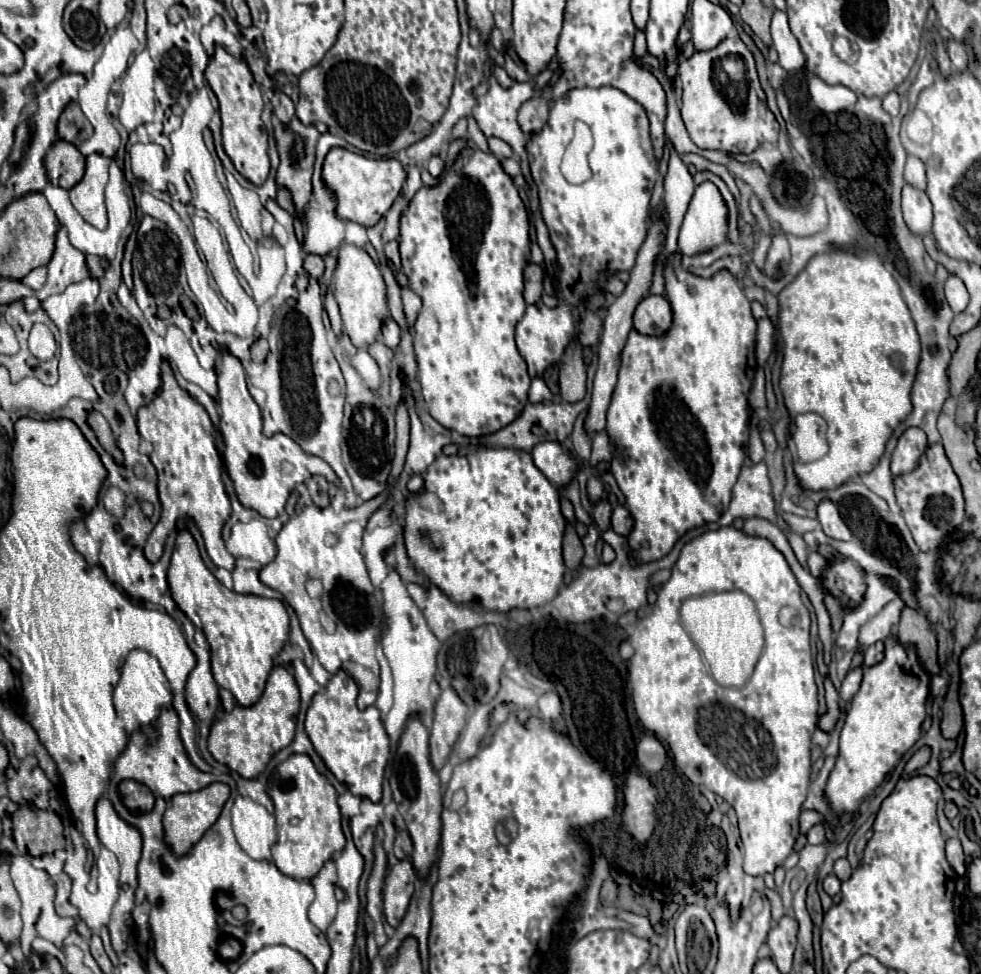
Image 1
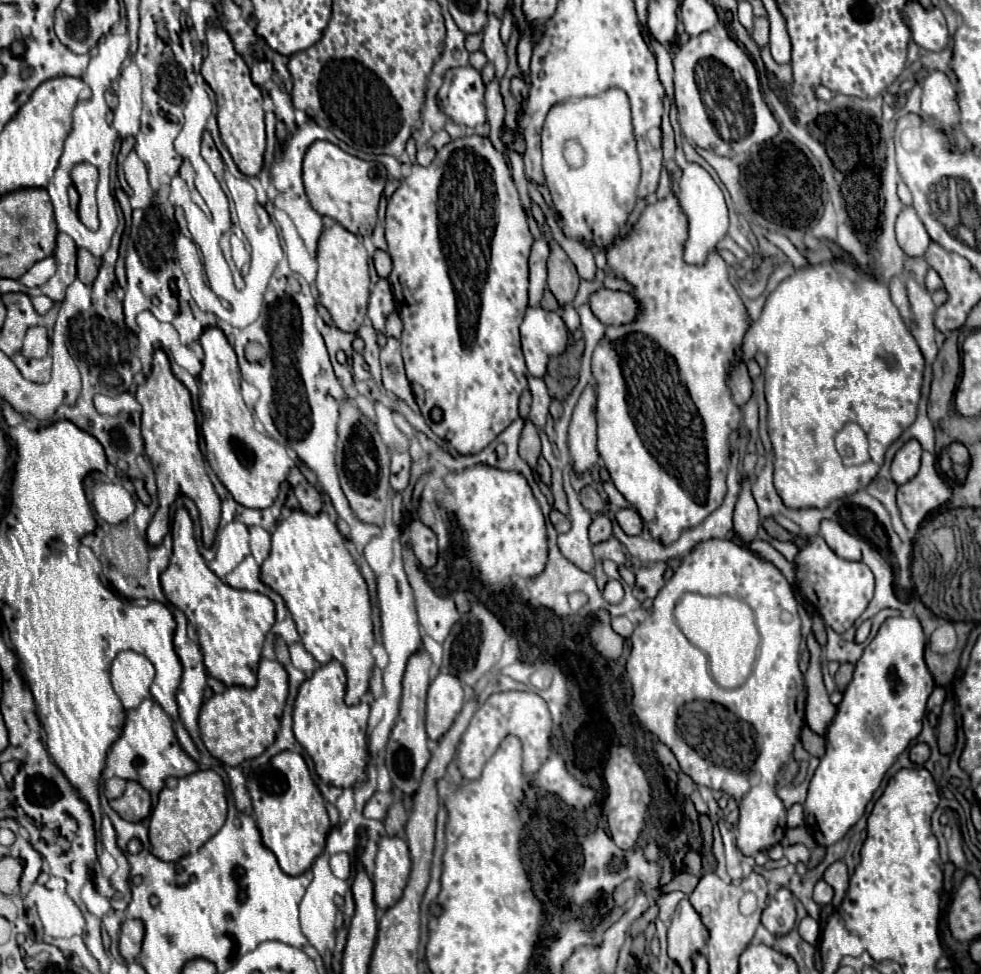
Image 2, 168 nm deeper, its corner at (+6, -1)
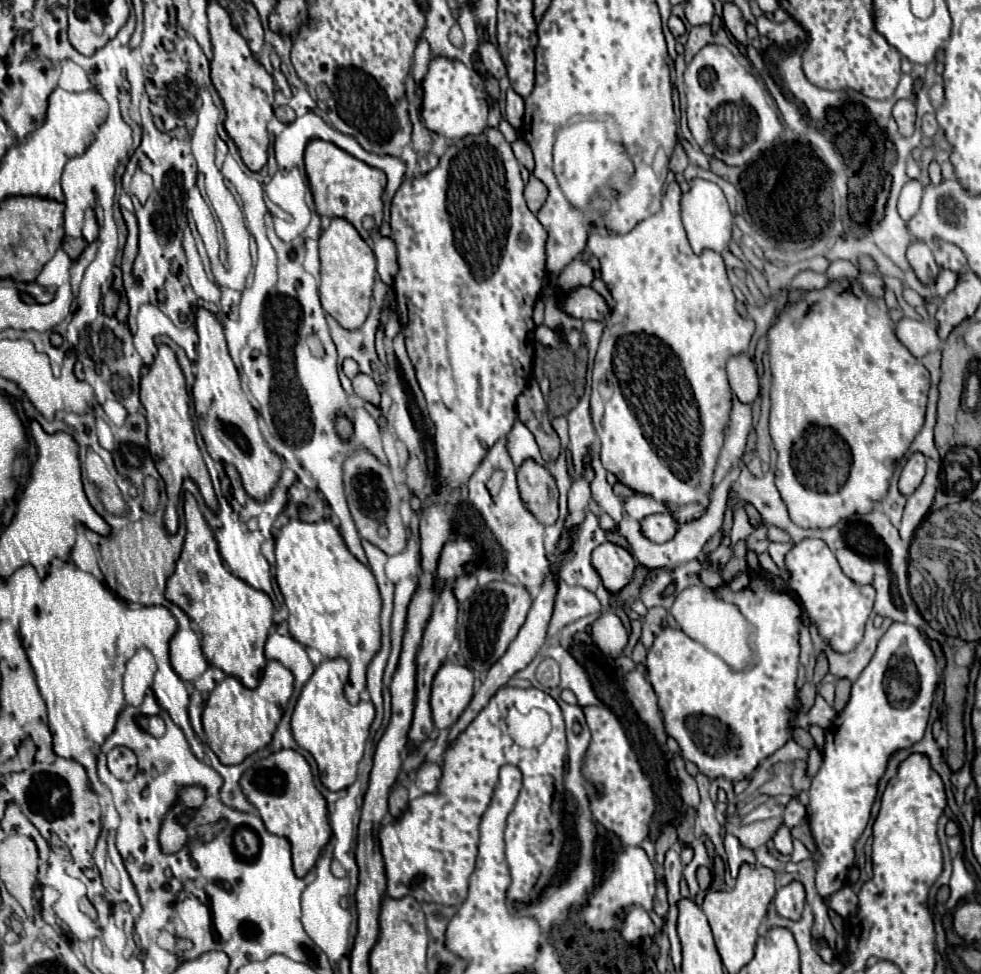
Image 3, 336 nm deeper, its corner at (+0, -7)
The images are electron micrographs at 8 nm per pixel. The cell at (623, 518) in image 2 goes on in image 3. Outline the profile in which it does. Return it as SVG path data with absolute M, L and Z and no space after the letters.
M669 512L647 516L641 526L643 526L643 534L653 542L671 540L679 528L679 524L675 524L675 518Z

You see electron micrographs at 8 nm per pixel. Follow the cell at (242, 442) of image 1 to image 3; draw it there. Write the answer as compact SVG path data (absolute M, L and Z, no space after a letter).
M197 308L195 316L197 316L195 330L197 330L199 342L197 342L197 360L195 360L195 384L191 392L193 392L197 426L201 430L201 436L205 440L205 446L211 458L233 464L243 478L243 486L247 494L253 496L255 500L265 500L281 474L283 462L269 448L269 444L265 442L259 430L257 414L247 394L243 394L241 380L229 356L219 320L215 318L215 314L211 314L205 308Z

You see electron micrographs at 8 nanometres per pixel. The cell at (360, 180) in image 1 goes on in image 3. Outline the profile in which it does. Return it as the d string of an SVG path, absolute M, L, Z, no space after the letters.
M311 140L305 148L305 166L309 176L309 186L315 198L315 210L317 214L325 214L329 218L345 218L351 222L359 234L367 240L369 230L363 228L363 218L371 216L375 220L375 228L381 226L383 220L383 190L385 190L385 174L377 168L367 166L365 162L353 158L345 150L337 148L331 142L325 140Z

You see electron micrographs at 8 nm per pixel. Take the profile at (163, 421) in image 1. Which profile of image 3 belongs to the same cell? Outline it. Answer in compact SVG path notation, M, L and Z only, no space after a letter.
M167 344L159 346L157 356L155 356L153 364L149 366L147 374L141 376L141 404L145 408L145 418L147 418L147 426L149 426L149 430L147 430L149 452L155 462L157 472L165 480L167 498L169 498L167 510L165 510L165 526L171 534L175 534L177 532L175 494L179 494L183 478L195 480L195 484L199 486L199 490L211 510L215 510L215 492L213 492L213 484L211 484L207 466L203 462L203 456L199 452L199 446L195 440L195 430L193 430L193 422L189 416L189 394L185 390L185 378L177 364L175 352Z

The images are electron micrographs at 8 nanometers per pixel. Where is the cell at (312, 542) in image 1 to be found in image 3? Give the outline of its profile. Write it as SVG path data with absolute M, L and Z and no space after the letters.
M291 520L287 526L279 530L275 538L275 580L283 594L289 618L289 632L291 636L303 644L319 650L325 658L345 658L351 666L349 680L345 684L345 696L351 704L359 702L361 690L365 690L365 672L371 658L377 654L381 646L381 628L379 628L379 614L381 614L381 596L371 570L361 564L343 544L339 530L333 526L331 520L321 522L301 522Z

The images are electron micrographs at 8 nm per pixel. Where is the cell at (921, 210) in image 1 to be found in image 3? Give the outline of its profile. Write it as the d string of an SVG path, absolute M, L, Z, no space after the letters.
M913 240L909 250L907 250L907 260L909 260L913 272L917 274L917 278L921 280L921 284L933 288L935 286L935 276L939 274L939 266L933 260L931 248L925 242Z

